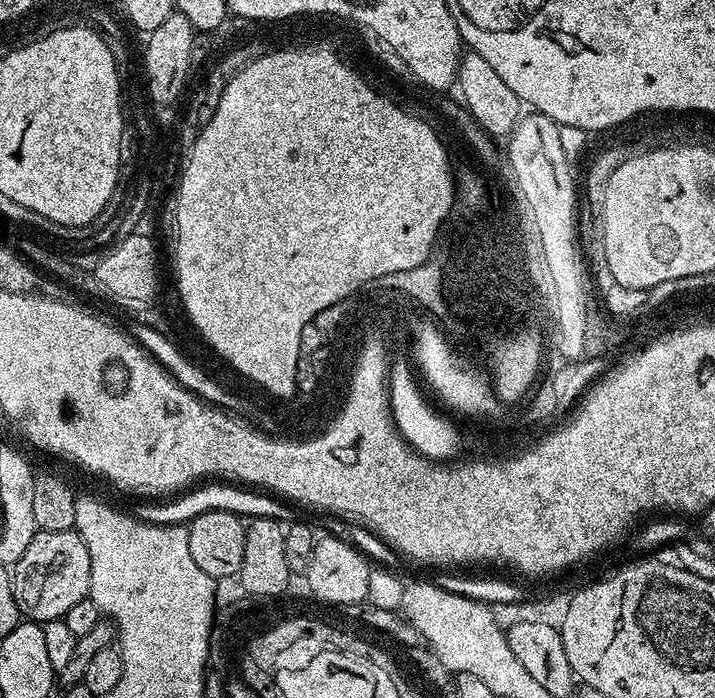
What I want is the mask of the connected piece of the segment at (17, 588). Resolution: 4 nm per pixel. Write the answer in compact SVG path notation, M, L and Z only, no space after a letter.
M37 530L34 538L30 538L30 546L22 550L16 563L11 565L10 594L18 606L21 617L25 621L35 622L43 626L51 620L63 620L66 610L78 602L89 599L90 590L90 552L86 550L86 542L76 531L71 532L42 532Z

